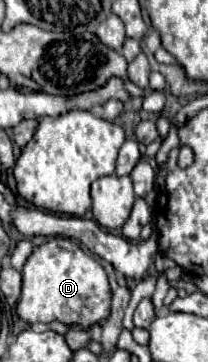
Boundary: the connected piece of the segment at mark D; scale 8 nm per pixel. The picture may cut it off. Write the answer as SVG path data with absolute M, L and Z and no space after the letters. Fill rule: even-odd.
M55 237L33 249L23 267L23 289L17 303L17 315L27 323L77 323L89 329L109 315L111 289L105 269L87 255L79 243L67 237Z

